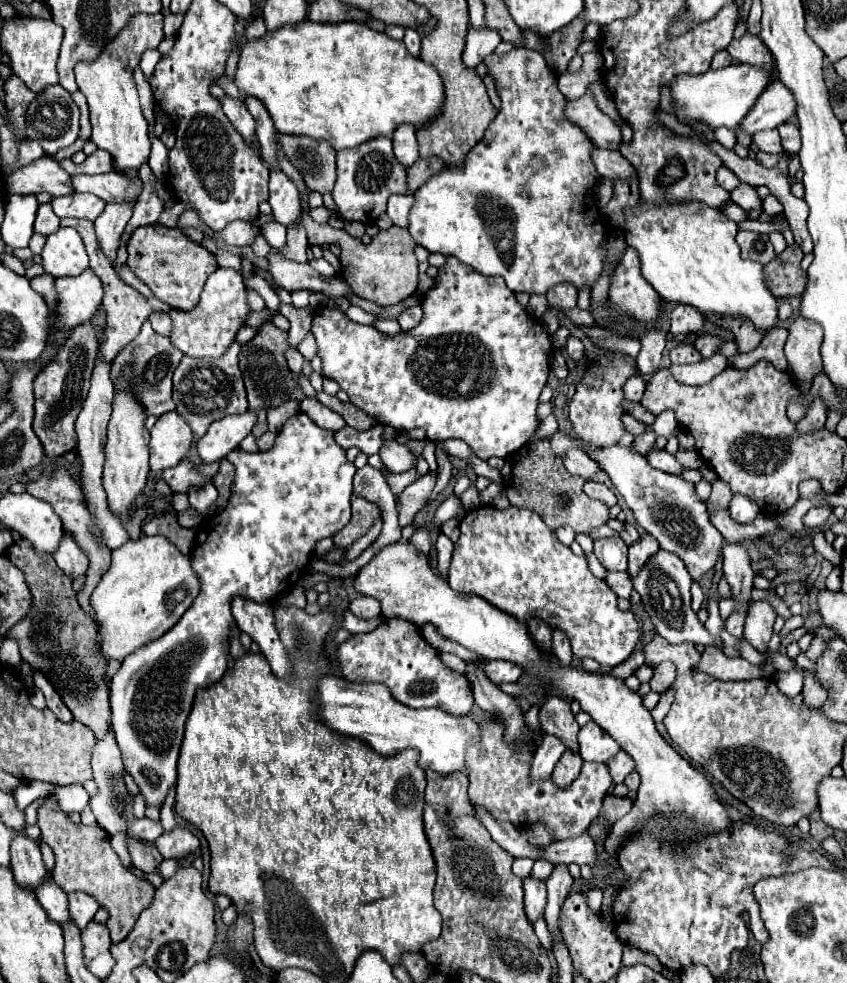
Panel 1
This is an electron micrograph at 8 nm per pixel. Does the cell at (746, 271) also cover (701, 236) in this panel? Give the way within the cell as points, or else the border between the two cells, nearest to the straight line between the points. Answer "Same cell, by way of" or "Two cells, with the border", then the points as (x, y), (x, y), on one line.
Same cell, by way of (723, 255)

